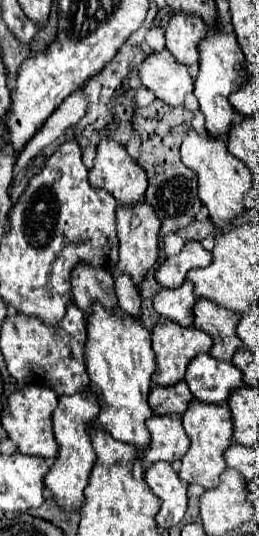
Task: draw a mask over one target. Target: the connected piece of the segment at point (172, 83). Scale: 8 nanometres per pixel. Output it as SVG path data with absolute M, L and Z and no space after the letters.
M167 50L153 52L139 70L141 82L169 106L183 106L185 96L195 90L187 66L179 64Z

